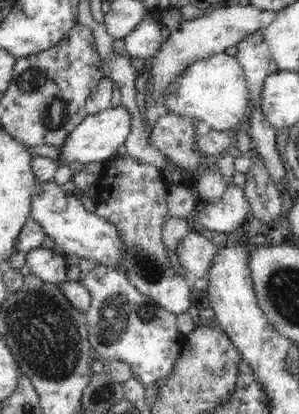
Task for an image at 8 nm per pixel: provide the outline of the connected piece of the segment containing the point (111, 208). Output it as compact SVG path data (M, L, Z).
M127 154L112 157L106 162L103 175L96 180L94 190L95 213L111 222L121 236L121 263L130 282L142 294L152 297L156 304L176 316L187 312L191 306L191 282L174 271L161 239L164 222L169 216L166 202L168 185L161 170L150 164L142 164Z

